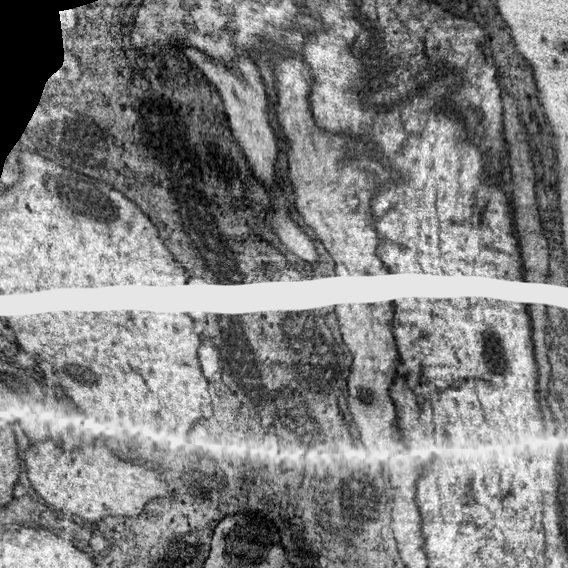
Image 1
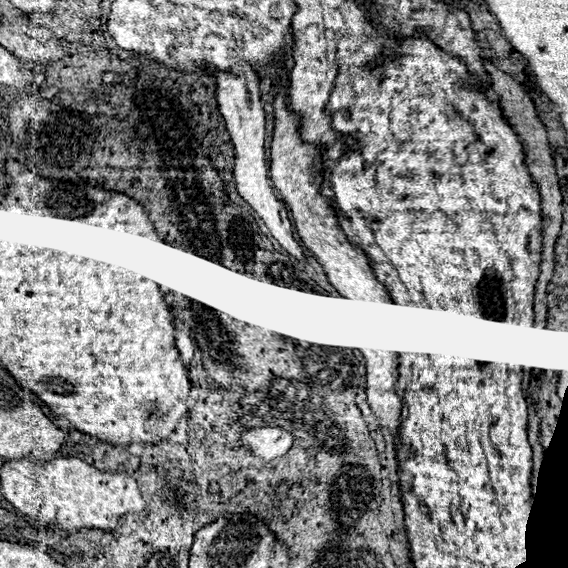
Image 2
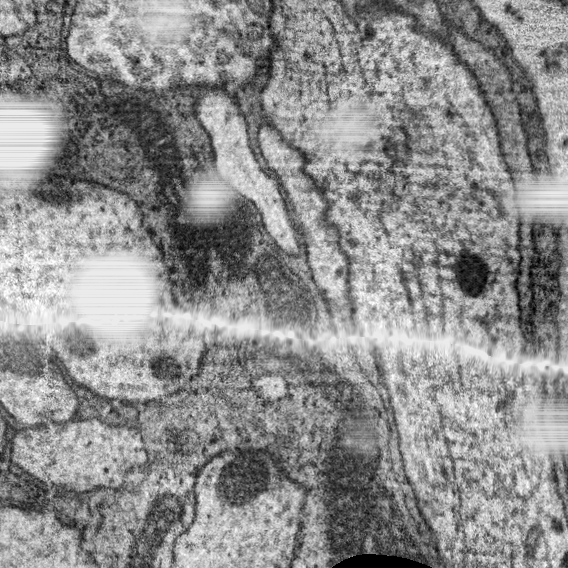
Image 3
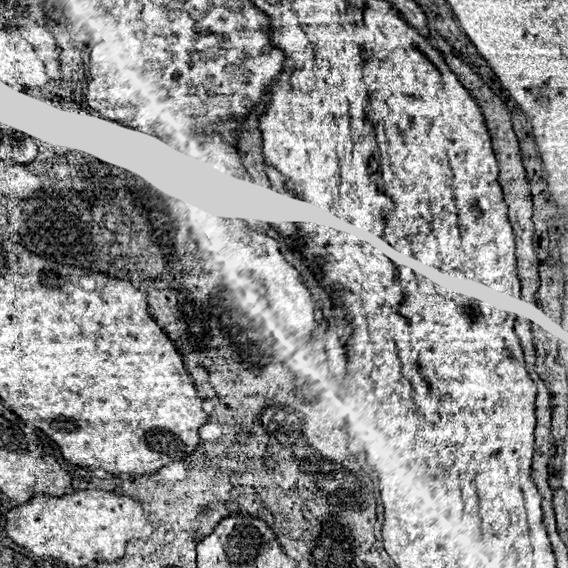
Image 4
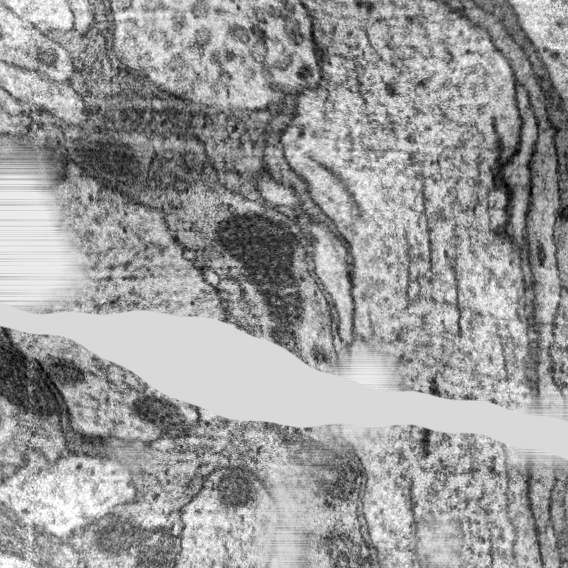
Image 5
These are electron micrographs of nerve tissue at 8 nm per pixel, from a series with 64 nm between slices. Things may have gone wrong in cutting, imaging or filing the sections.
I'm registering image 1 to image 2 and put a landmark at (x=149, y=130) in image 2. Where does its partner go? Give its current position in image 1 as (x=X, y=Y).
(x=166, y=149)

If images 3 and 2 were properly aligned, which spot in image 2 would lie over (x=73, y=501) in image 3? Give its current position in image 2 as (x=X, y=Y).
(x=66, y=539)

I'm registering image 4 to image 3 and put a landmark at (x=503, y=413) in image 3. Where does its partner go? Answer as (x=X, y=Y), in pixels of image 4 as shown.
(x=490, y=465)

